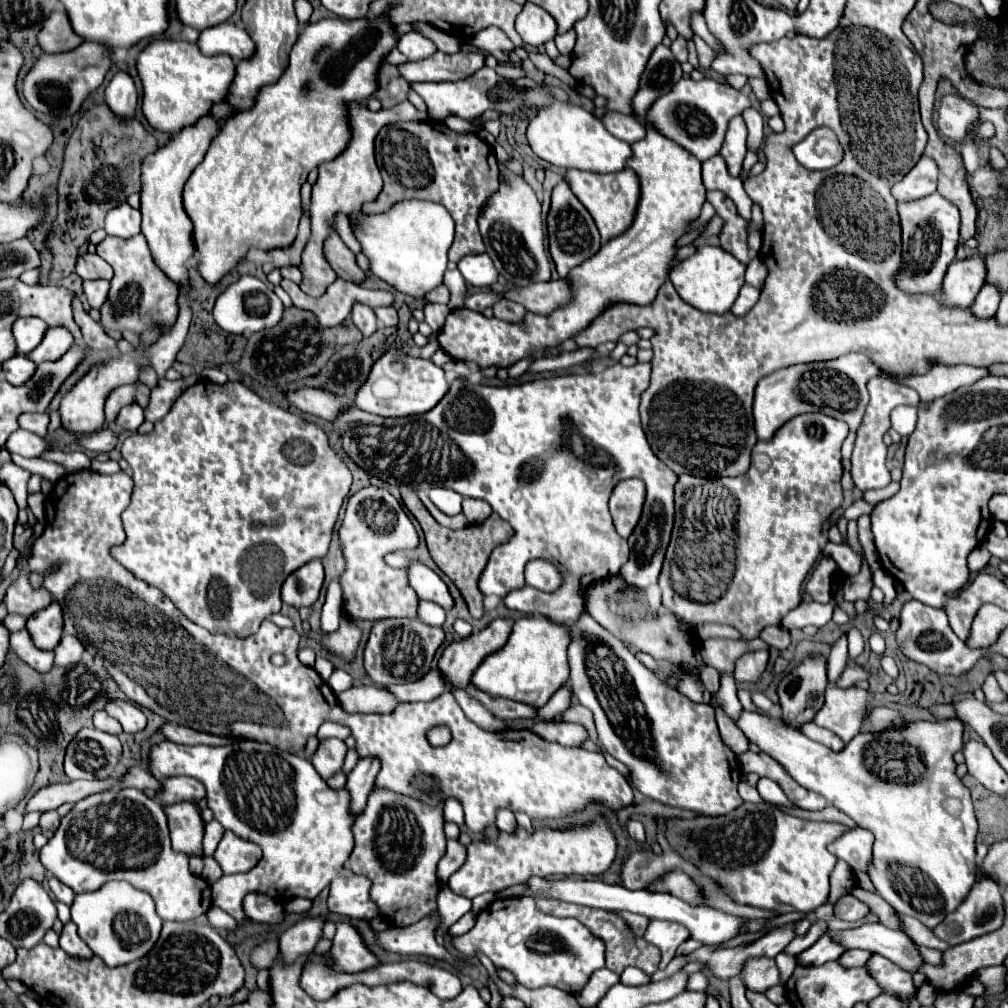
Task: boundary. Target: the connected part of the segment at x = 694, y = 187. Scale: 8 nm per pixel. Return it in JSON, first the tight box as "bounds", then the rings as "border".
{"bounds":[439,123,705,367],"border":[[[647,123],[645,127],[645,137],[631,145],[633,155],[627,161],[641,181],[641,199],[635,221],[631,229],[611,239],[593,257],[569,273],[575,289],[573,301],[549,317],[527,313],[525,325],[505,323],[495,317],[487,319],[483,313],[467,307],[455,309],[447,315],[445,331],[441,329],[439,333],[441,349],[449,357],[475,361],[481,367],[509,367],[533,353],[541,357],[545,347],[559,347],[561,341],[577,335],[611,303],[623,301],[647,305],[655,299],[659,285],[669,277],[675,241],[685,233],[687,225],[699,217],[701,205],[705,203],[705,187],[701,183],[701,161],[669,137],[661,135],[653,125]]]}

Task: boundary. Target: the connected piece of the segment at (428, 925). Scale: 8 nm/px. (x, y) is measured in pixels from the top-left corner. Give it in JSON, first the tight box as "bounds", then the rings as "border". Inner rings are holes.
{"bounds":[375,913,468,965],"border":[[[433,913],[431,917],[425,917],[419,923],[405,927],[405,929],[389,927],[389,929],[377,933],[375,941],[387,953],[397,953],[397,955],[405,955],[405,957],[427,955],[427,957],[437,957],[452,965],[468,964],[468,961],[454,958],[443,947],[437,945],[435,929],[437,929],[439,921],[441,921],[439,913]]]}

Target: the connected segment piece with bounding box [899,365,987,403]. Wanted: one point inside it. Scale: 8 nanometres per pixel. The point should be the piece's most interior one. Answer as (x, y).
(941, 380)

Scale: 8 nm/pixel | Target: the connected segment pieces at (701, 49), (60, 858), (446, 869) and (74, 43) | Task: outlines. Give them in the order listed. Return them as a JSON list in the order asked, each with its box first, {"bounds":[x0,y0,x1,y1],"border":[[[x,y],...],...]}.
[{"bounds":[693,35,715,69],"border":[[[693,35],[693,41],[697,45],[697,57],[699,57],[699,67],[701,69],[709,69],[713,57],[715,57],[715,51],[699,37],[699,35]]]},{"bounds":[41,789,211,921],"border":[[[121,789],[121,791],[103,791],[89,795],[73,805],[73,809],[61,817],[59,829],[41,849],[41,863],[45,869],[55,875],[61,883],[71,887],[75,893],[95,891],[103,883],[113,879],[125,879],[137,889],[149,891],[157,905],[157,915],[163,921],[193,921],[199,915],[207,913],[211,907],[211,887],[205,879],[195,877],[189,871],[189,857],[175,853],[169,841],[169,827],[165,809],[149,799],[139,789]]]},{"bounds":[437,841,465,883],"border":[[[447,841],[447,853],[437,865],[437,877],[441,883],[447,883],[447,879],[465,863],[465,847],[459,841]]]},{"bounds":[37,7,81,53],"border":[[[57,7],[47,21],[43,23],[37,41],[45,53],[61,53],[71,51],[81,45],[81,37],[77,37],[69,25],[69,19],[61,7]]]}]

